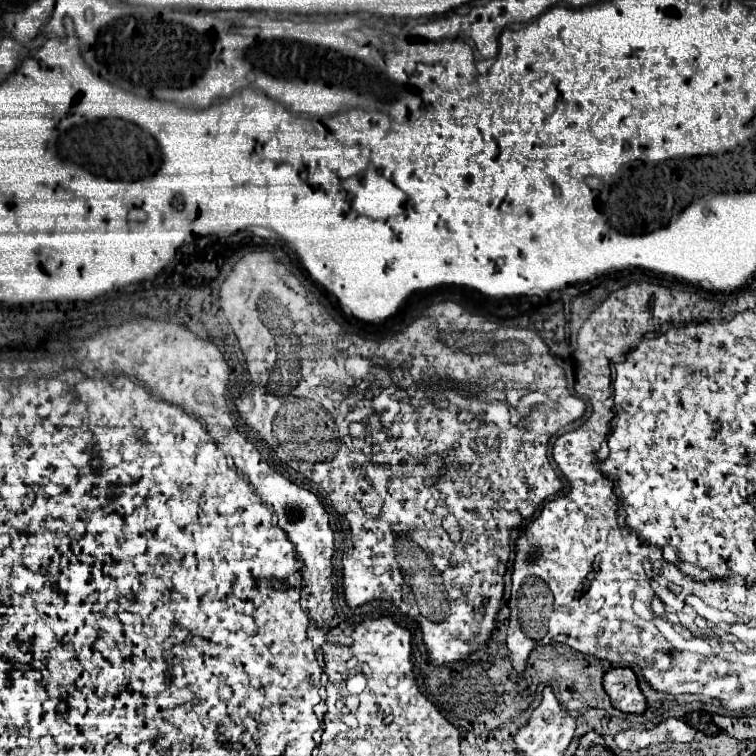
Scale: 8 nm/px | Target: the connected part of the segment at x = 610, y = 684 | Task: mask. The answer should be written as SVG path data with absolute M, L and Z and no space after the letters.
M609 669L603 677L603 687L611 697L611 705L623 713L645 713L647 703L631 669Z

